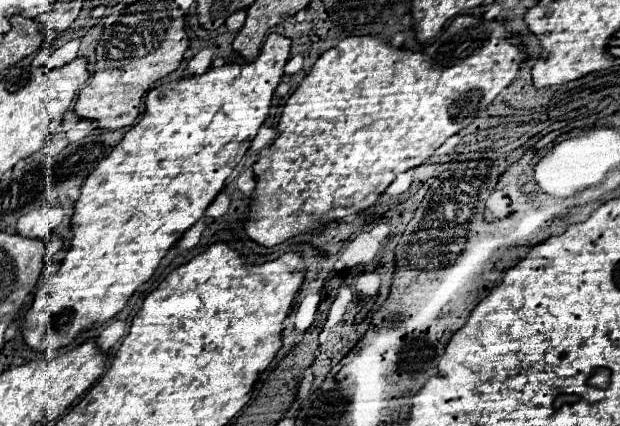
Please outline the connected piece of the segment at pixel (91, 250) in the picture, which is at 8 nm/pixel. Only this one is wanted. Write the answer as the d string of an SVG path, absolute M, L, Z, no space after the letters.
M272 32L266 38L260 56L252 62L210 68L200 76L182 78L148 92L142 120L126 132L110 156L106 156L82 184L72 216L72 246L60 270L38 290L32 308L24 318L22 334L30 348L44 352L70 344L84 328L116 316L128 298L152 278L170 246L204 216L204 210L222 192L226 178L254 140L268 116L272 94L284 76L290 44L290 38Z

